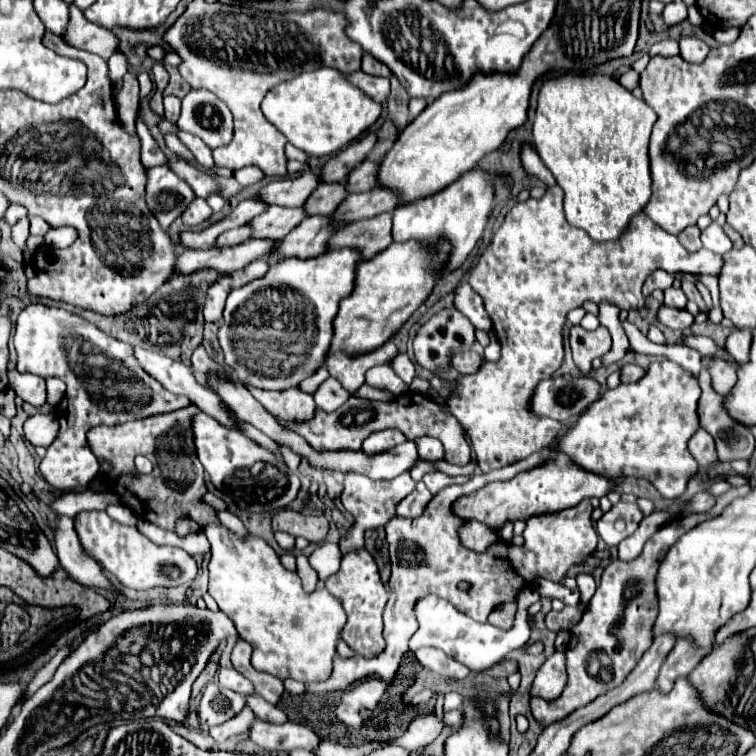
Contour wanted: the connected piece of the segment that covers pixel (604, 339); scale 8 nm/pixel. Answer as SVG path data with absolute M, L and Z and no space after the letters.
M576 325L570 331L570 347L576 367L582 375L588 375L592 371L592 361L610 351L612 339L602 325L596 331L584 331L580 325Z

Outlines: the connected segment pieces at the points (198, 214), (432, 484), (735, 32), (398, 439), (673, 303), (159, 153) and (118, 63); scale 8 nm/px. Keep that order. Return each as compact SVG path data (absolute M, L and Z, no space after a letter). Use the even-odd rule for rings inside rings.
M196 199L196 201L188 207L188 211L182 215L182 223L184 223L188 229L198 229L198 227L202 227L202 225L208 221L210 215L212 215L210 205L208 205L204 199Z
M440 471L428 473L428 475L426 475L426 487L430 489L432 495L440 493L444 487L450 487L450 485L462 485L462 483L466 483L466 481L468 481L468 477L448 477L446 473L440 473Z
M716 29L714 33L714 39L718 43L734 43L740 35L740 29Z
M386 429L386 431L378 431L374 435L370 435L370 439L364 441L362 445L362 453L368 455L368 457L374 457L374 455L380 455L400 443L404 443L406 437L398 431L398 429Z
M670 287L664 291L664 305L668 307L676 307L676 309L684 309L688 303L684 291L680 287Z
M136 119L136 133L142 139L142 163L146 163L146 167L154 167L154 165L166 165L168 157L164 155L164 151L158 147L158 143L154 141L154 137L150 135L148 127L142 123L142 119Z
M116 51L116 53L110 57L108 69L110 69L108 77L110 77L112 85L114 85L114 95L118 95L120 87L122 87L122 77L124 77L124 73L126 73L126 59L124 59L122 51Z

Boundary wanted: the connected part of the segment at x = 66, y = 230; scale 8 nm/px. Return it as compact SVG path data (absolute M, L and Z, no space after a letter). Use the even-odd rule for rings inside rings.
M60 227L60 229L50 229L44 237L46 245L48 247L54 247L54 249L66 249L70 247L74 241L76 241L76 229L72 227Z

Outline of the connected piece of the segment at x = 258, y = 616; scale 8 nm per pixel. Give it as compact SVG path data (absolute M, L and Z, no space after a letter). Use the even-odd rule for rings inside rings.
M218 521L208 523L204 529L204 535L208 537L212 547L212 557L208 563L208 569L210 569L208 593L216 599L220 609L234 621L240 637L252 645L254 667L258 671L266 671L280 679L292 677L302 683L328 679L332 659L336 655L336 643L346 623L346 613L342 611L342 605L338 603L338 599L334 599L326 589L322 591L316 589L312 595L304 593L298 573L286 571L276 551L258 535L246 533L244 537L238 537L234 531L230 531Z

